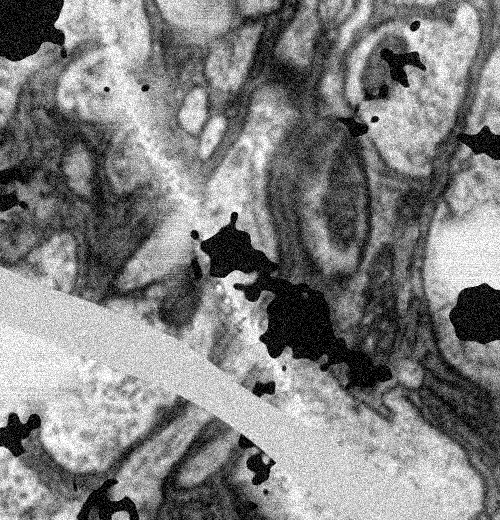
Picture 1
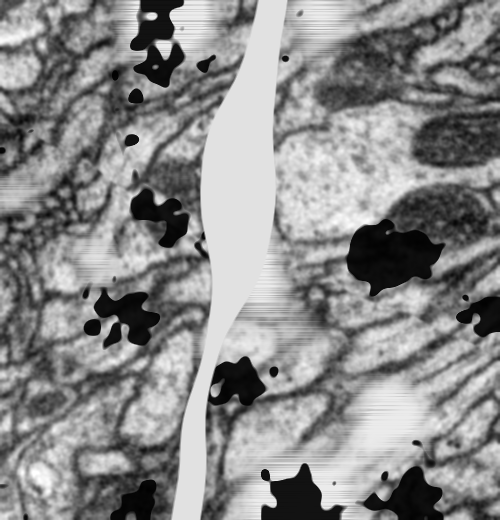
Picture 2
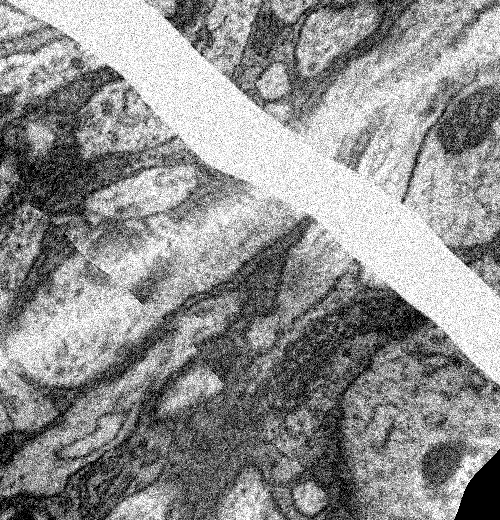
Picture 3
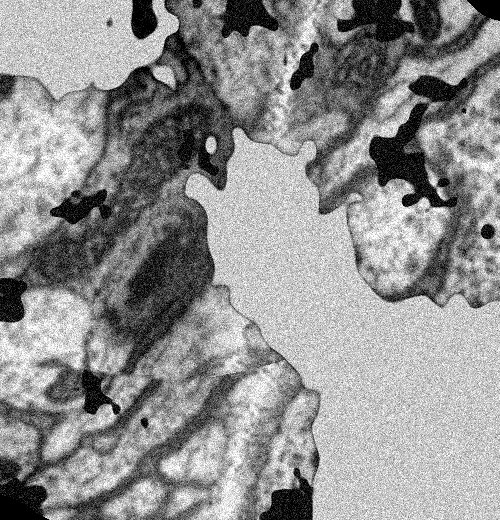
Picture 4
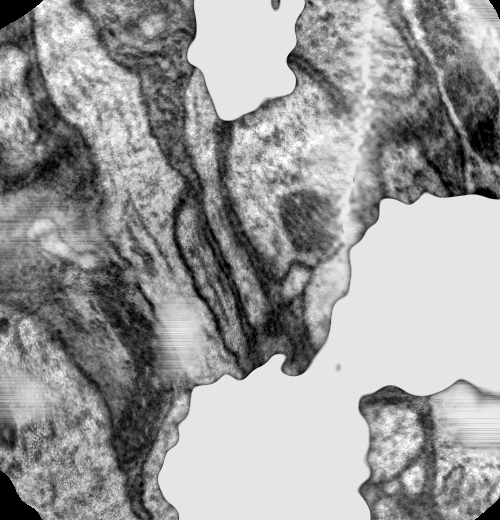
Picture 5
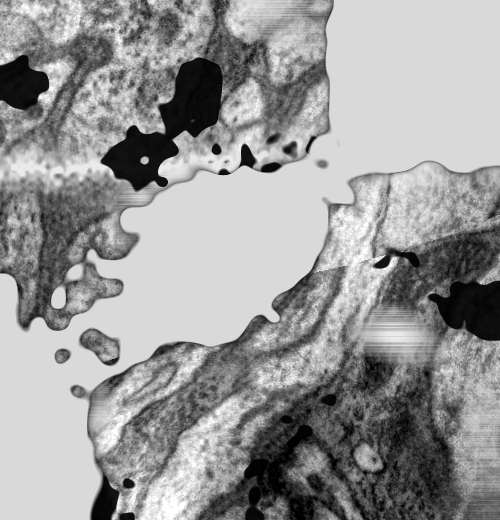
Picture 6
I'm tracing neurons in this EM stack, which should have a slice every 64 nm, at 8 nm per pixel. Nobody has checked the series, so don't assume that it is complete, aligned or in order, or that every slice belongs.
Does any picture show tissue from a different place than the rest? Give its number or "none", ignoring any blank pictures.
2

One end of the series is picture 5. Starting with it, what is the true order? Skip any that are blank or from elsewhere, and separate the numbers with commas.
5, 6, 3, 4, 1

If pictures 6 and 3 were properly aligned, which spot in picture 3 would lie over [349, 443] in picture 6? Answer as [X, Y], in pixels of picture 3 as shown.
[290, 486]

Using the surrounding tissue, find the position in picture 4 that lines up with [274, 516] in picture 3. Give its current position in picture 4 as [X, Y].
[199, 52]

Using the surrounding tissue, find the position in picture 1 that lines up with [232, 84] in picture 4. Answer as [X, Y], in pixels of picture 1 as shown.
[343, 414]

